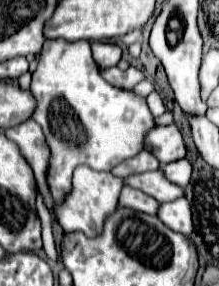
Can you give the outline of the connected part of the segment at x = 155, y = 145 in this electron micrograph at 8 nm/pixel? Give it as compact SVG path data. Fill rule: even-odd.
M174 124L154 126L152 130L148 130L144 136L144 148L148 152L152 152L160 164L174 162L174 160L180 160L186 156L184 138Z

